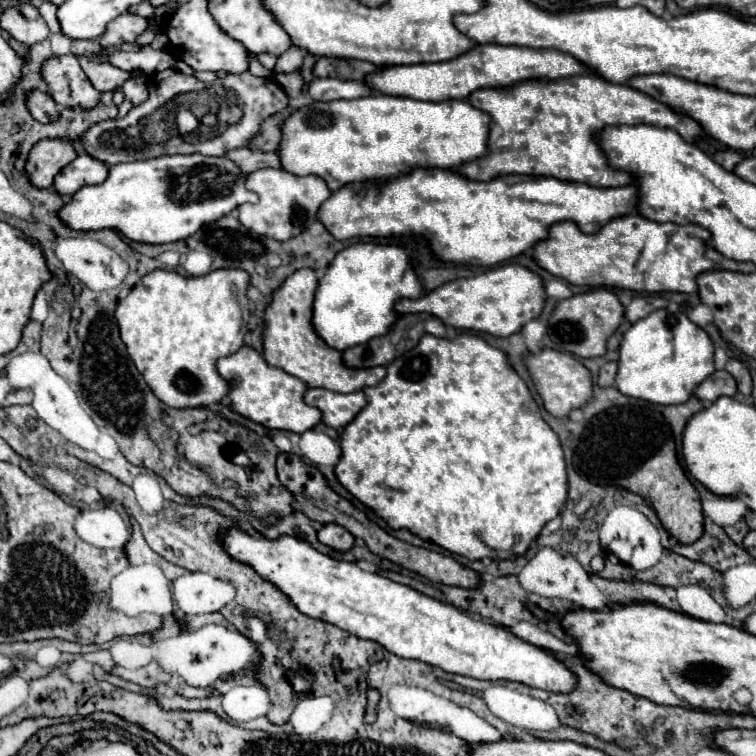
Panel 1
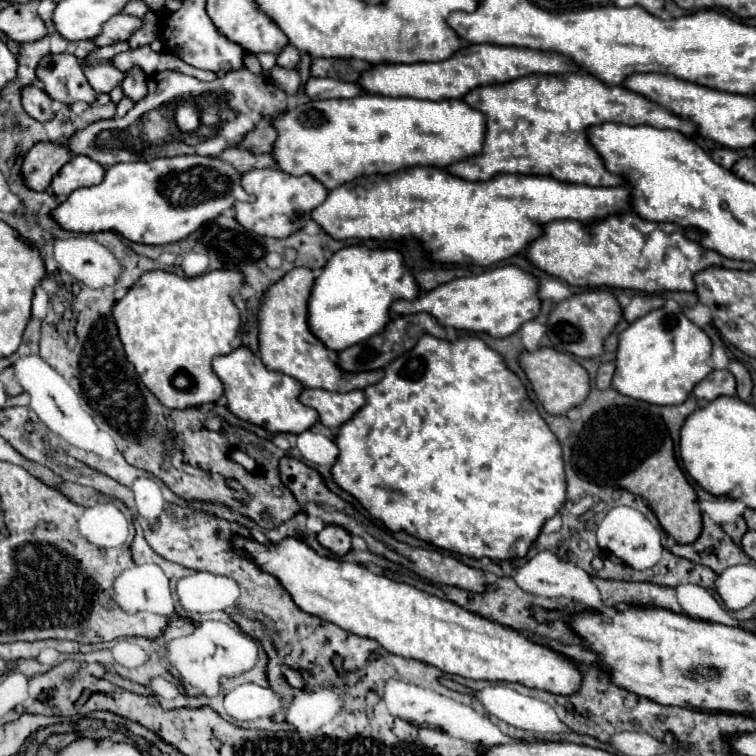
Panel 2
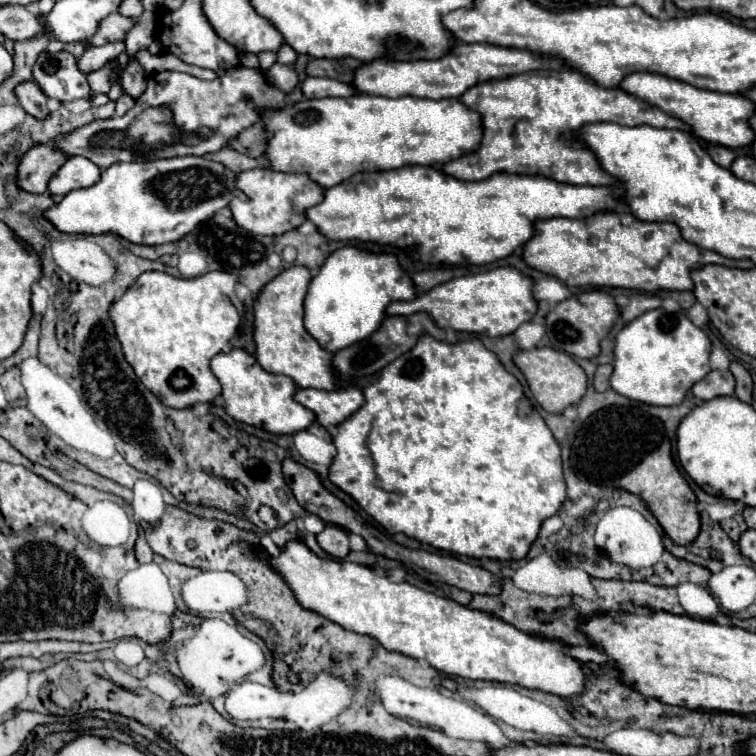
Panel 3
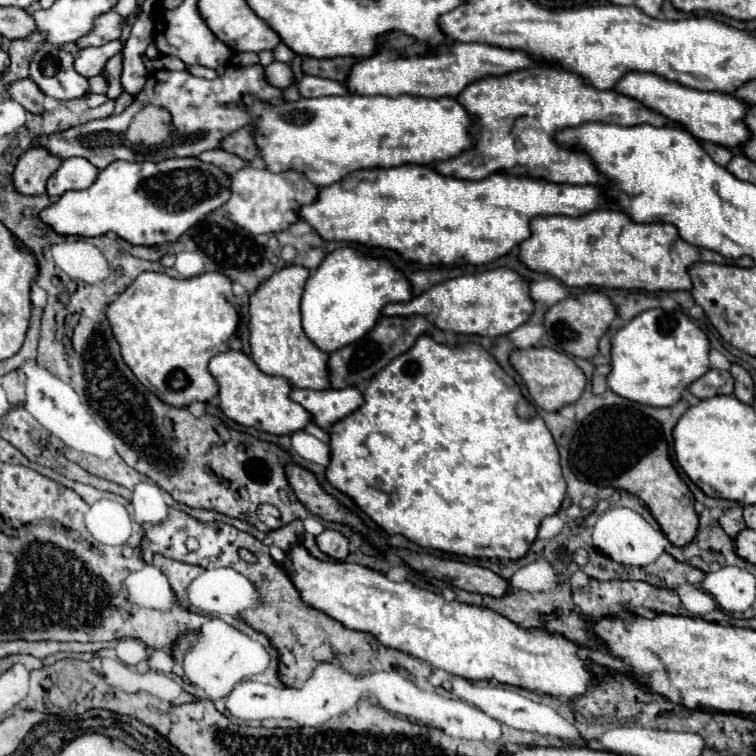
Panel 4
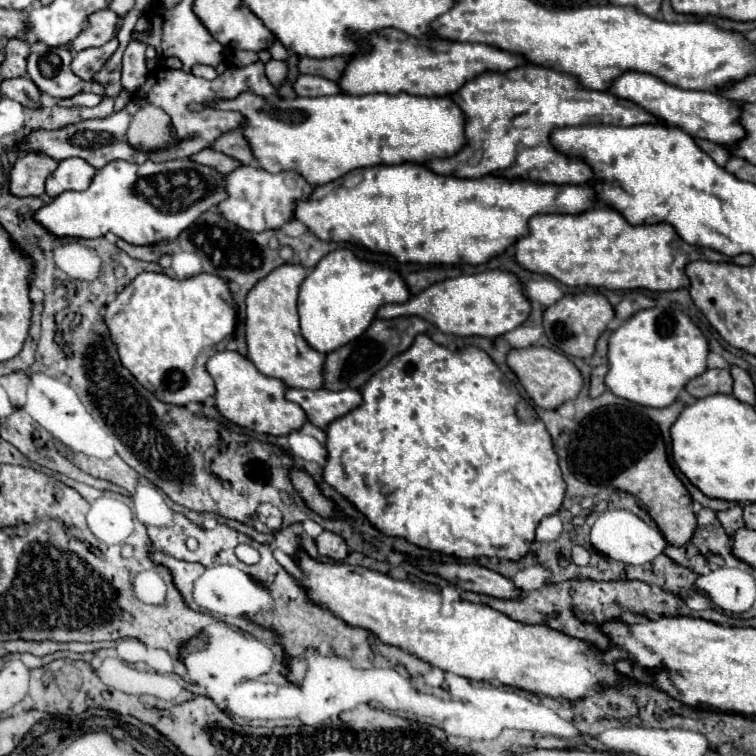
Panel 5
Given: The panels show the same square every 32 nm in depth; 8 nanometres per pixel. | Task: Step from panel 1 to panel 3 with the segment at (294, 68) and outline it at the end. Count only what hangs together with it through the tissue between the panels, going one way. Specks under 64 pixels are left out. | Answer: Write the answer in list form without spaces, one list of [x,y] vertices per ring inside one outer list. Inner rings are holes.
[[[284,44],[284,46],[278,50],[278,62],[280,62],[280,64],[292,66],[292,64],[296,62],[296,58],[298,58],[296,50],[294,50],[292,46],[288,46],[288,44]]]

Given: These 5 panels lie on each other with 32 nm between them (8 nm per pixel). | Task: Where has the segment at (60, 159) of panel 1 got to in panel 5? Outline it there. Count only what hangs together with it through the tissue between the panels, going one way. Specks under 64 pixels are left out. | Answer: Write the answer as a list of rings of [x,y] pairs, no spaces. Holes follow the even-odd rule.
[[[26,152],[10,172],[10,192],[16,196],[46,198],[44,182],[58,168],[58,160],[42,152]]]

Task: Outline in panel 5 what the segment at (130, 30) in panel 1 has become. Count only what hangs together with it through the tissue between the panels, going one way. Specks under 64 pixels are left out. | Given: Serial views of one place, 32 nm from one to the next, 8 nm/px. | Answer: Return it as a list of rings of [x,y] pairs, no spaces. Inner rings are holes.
[[[112,10],[96,12],[96,16],[92,16],[90,20],[90,26],[72,42],[74,52],[80,52],[92,46],[104,46],[108,40],[116,36],[116,22],[118,22],[116,12]]]

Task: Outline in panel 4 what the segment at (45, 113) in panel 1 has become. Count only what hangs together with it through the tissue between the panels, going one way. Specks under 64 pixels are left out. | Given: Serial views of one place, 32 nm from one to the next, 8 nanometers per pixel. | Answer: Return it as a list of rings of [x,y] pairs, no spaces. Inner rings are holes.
[[[18,80],[10,86],[10,96],[28,112],[44,114],[44,94],[42,90],[30,80]]]

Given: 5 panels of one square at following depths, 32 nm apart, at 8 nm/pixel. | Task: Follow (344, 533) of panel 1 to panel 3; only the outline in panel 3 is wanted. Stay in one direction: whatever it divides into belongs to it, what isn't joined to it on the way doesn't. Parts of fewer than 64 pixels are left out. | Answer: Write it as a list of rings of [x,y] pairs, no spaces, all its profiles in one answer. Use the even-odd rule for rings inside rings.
[[[326,526],[318,536],[318,544],[332,556],[336,558],[346,558],[350,552],[348,548],[348,532],[338,528],[338,526]]]

